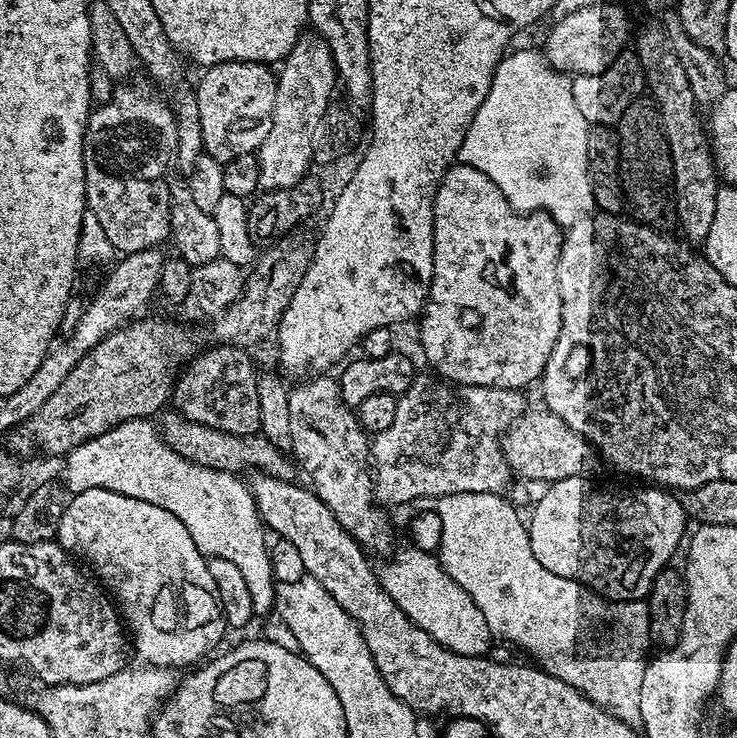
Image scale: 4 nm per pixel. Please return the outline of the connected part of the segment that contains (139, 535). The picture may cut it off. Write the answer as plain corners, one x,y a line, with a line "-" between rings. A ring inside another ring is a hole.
82,490
67,501
55,539
73,557
84,556
85,562
93,568
95,579
114,597
126,621
135,655
137,652
145,665
177,670
199,665
226,633
218,586
214,586
214,578
210,578
208,560
198,550
194,538
190,538
190,530
186,530
170,510
114,490

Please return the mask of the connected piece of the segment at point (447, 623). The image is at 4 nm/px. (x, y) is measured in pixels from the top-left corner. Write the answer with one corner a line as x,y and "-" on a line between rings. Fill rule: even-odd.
405,546
384,569
378,572
380,585
390,596
402,614
413,620
434,642
450,649
454,654
467,656
488,656
488,647
494,643
490,626
482,618
482,610
474,606
470,594
446,574
446,570
433,553
423,552
411,546

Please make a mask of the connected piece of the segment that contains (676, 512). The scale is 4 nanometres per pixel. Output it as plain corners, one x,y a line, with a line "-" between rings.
587,475
571,476
553,480
545,487
548,489
541,494
532,512
532,520
527,521
534,558
538,558
550,574
562,574
562,578
576,580
609,600
645,599
654,578
671,561
668,559
675,554
680,539
681,544
685,539
686,517
680,497
659,486
607,488
588,479

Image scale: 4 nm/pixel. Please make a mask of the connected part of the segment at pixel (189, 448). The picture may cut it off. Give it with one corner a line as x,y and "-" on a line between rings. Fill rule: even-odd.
175,410
161,411
158,416
158,427
160,435
175,452
182,454
182,458
198,466
210,466
214,470
233,474
244,474
244,471
249,468
249,473
252,474
263,474
279,480
295,481
297,479
298,468
290,459
289,453
283,448
274,446
274,442
270,442
263,434
242,434
241,436
226,434
222,430
202,426
202,422
187,420

